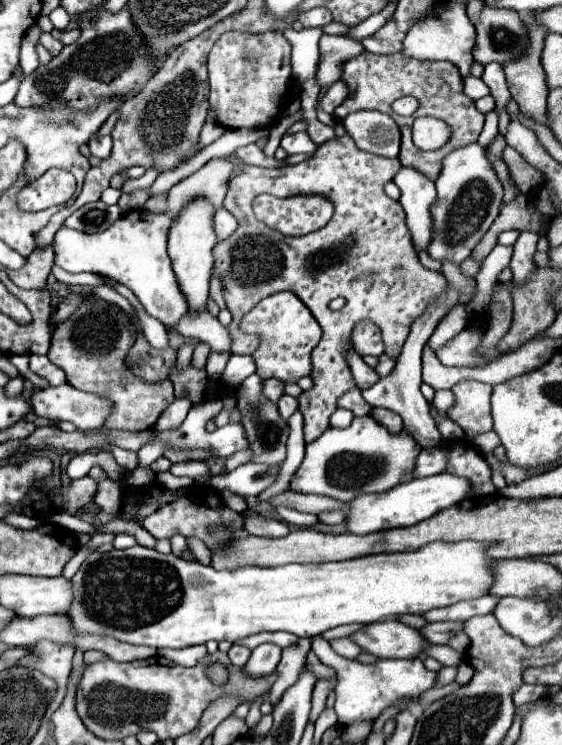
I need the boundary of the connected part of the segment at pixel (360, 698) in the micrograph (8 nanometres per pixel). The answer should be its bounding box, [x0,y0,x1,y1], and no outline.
[311,635,435,727]

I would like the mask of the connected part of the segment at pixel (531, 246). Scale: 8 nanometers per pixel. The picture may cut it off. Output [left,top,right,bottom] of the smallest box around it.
[509,231,539,283]

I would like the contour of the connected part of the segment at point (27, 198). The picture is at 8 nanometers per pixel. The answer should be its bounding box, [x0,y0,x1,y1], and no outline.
[17,167,75,211]

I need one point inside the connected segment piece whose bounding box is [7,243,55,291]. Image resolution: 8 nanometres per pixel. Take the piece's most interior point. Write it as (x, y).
(34, 275)

